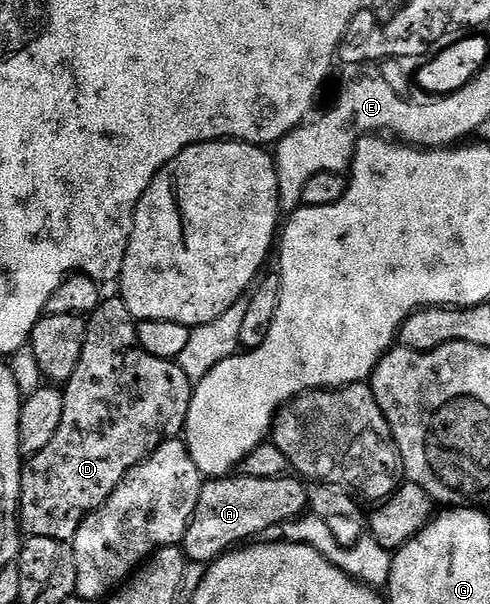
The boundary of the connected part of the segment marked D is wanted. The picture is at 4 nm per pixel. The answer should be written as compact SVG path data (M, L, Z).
M122 298L114 299L100 299L97 310L86 317L87 333L85 334L85 346L81 350L81 362L77 362L77 370L73 370L73 378L69 378L62 389L65 410L61 414L61 426L57 426L57 434L53 434L53 438L49 438L49 446L45 446L45 450L41 450L35 456L30 457L23 465L21 494L19 495L19 527L24 537L53 538L60 542L74 540L84 518L90 512L96 512L106 502L109 494L113 494L113 490L117 490L117 486L125 478L129 469L140 464L145 458L152 456L163 445L163 441L173 440L184 435L193 382L185 374L185 370L181 370L181 366L176 361L153 358L153 354L146 352L139 341L139 330L135 317L129 314Z

